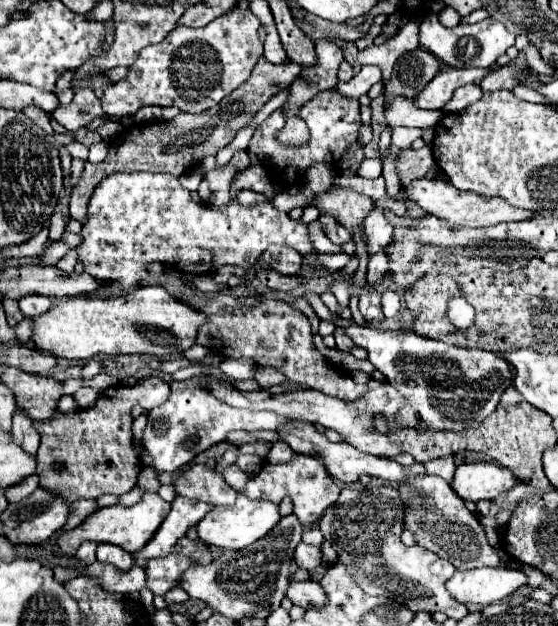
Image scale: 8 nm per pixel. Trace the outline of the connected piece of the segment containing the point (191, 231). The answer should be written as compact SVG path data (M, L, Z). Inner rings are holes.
M113 173L113 175L105 177L105 179L97 185L97 189L93 191L93 195L91 195L89 211L87 211L87 221L83 223L81 237L83 237L83 241L81 241L81 245L77 247L77 257L79 257L79 261L83 263L85 273L89 273L89 275L91 275L93 279L97 279L97 281L107 283L107 289L117 289L117 291L125 291L125 289L129 289L129 287L141 285L141 283L147 279L147 265L149 265L149 263L155 263L155 261L157 261L157 263L167 263L167 265L171 265L173 269L177 269L177 271L181 271L181 273L187 273L187 275L211 275L215 269L219 269L219 267L223 267L223 265L235 265L235 267L241 267L241 269L249 271L249 269L261 259L261 255L265 253L265 249L267 249L269 245L291 247L291 249L295 249L295 251L301 251L301 255L307 255L307 253L313 251L313 245L311 245L309 235L307 235L307 225L289 219L287 213L277 211L271 203L261 203L261 205L257 205L257 207L253 207L253 209L245 209L245 207L237 205L235 201L231 201L231 205L229 205L225 211L213 211L213 209L209 209L207 205L195 203L195 201L191 199L189 191L181 187L179 179L173 177L173 175L169 175L169 173Z

